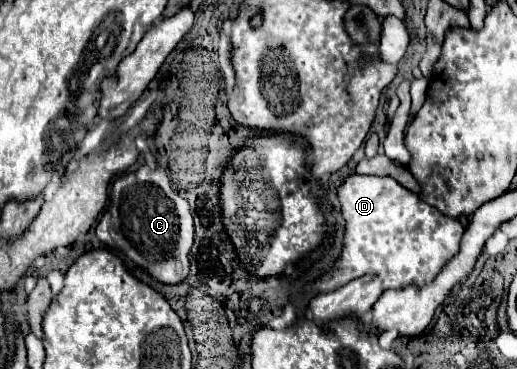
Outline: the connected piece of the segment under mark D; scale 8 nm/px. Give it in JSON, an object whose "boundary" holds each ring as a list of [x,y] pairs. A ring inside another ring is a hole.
{"boundary":[[[353,174],[339,188],[339,200],[347,222],[343,256],[335,262],[333,270],[313,284],[317,292],[331,292],[373,272],[383,280],[385,290],[403,288],[407,284],[425,286],[459,250],[465,230],[463,224],[439,214],[433,206],[419,202],[417,194],[409,192],[389,176]]]}

